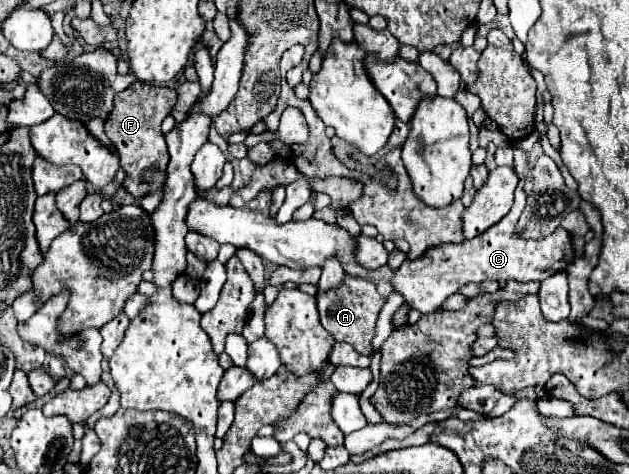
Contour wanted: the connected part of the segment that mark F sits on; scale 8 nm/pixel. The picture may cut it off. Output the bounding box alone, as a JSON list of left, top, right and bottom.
[105,82,177,200]

